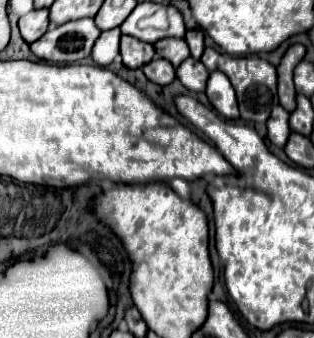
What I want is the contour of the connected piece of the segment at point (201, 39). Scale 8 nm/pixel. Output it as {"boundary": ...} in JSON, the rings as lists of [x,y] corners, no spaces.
{"boundary":[[[199,28],[187,30],[185,40],[187,40],[187,44],[189,44],[191,56],[195,56],[195,60],[199,60],[201,54],[203,54],[203,48],[205,48],[205,34],[203,34],[203,30],[199,30]]]}

